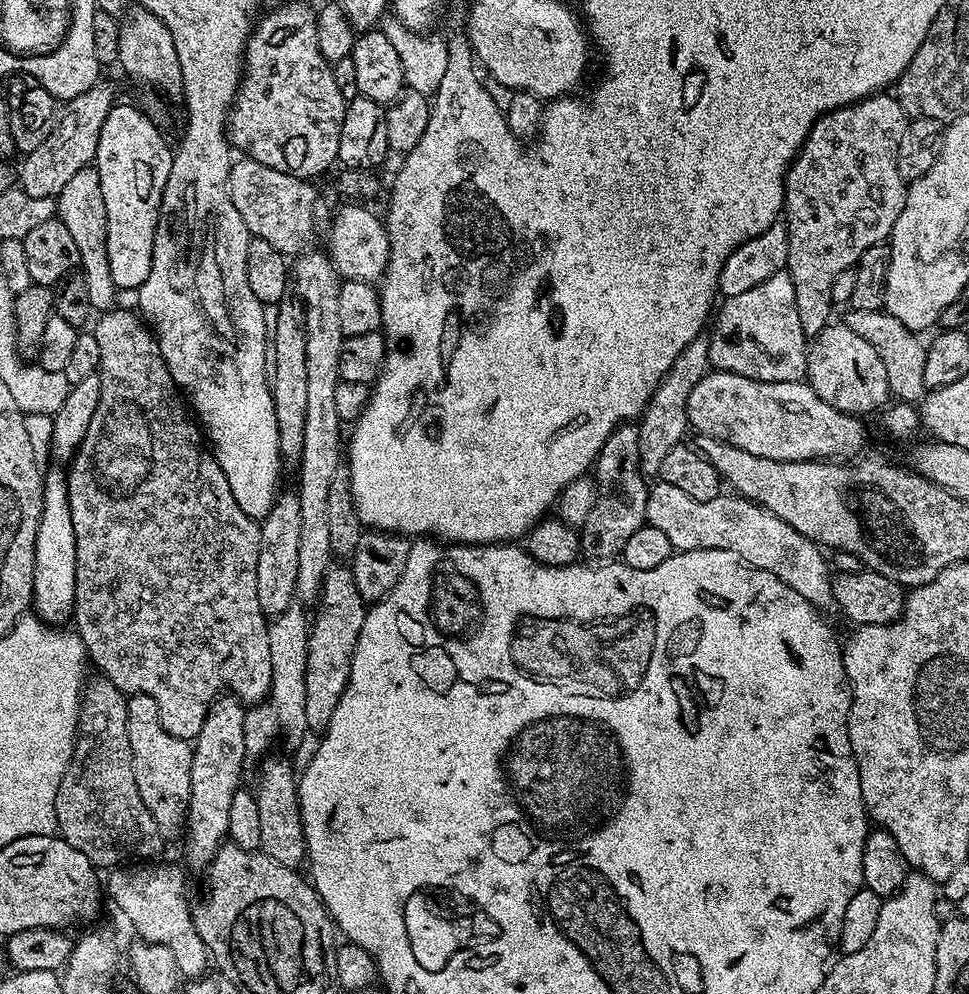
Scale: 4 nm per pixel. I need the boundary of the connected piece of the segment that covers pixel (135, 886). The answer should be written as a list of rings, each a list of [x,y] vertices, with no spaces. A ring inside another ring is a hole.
[[[144,862],[135,866],[113,869],[106,880],[106,894],[136,930],[135,935],[152,944],[167,946],[177,958],[177,970],[184,978],[205,975],[210,968],[208,947],[199,937],[192,920],[192,904],[188,902],[186,878],[172,864]]]

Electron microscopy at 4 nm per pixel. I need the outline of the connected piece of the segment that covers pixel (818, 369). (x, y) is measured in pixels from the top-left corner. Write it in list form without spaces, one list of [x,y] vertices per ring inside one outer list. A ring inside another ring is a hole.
[[[830,322],[817,336],[811,337],[806,380],[818,398],[822,398],[822,402],[830,402],[830,406],[843,412],[865,414],[864,412],[872,412],[875,408],[883,409],[890,400],[886,366],[882,366],[878,350],[874,350],[866,338],[854,334],[854,330],[842,322]]]

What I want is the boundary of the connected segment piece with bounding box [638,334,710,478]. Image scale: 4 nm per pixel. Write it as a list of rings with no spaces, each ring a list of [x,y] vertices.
[[[701,334],[698,338],[694,338],[694,342],[690,342],[690,346],[686,346],[686,350],[682,350],[682,354],[678,354],[678,358],[674,358],[674,366],[670,366],[670,370],[665,374],[664,380],[654,390],[646,411],[638,420],[640,430],[640,471],[645,477],[655,477],[660,471],[662,461],[666,459],[666,454],[670,454],[670,450],[674,450],[674,446],[685,439],[684,431],[689,431],[690,428],[688,423],[690,390],[695,384],[702,382],[702,378],[709,370],[708,338],[707,335]]]

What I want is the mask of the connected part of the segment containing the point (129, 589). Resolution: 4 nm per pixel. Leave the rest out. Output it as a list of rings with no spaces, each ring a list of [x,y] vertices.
[[[120,307],[105,311],[101,315],[104,317],[95,321],[97,324],[94,335],[100,351],[98,375],[102,382],[102,398],[98,398],[98,410],[94,410],[94,418],[90,418],[90,430],[86,438],[70,461],[72,472],[67,473],[68,505],[72,511],[72,525],[76,535],[76,601],[72,607],[74,631],[84,644],[89,661],[104,671],[103,679],[107,683],[118,686],[126,694],[141,692],[154,698],[154,702],[158,702],[160,721],[164,729],[174,738],[192,742],[202,730],[208,709],[225,690],[241,702],[260,702],[267,697],[272,685],[269,621],[262,606],[258,606],[260,524],[242,514],[242,506],[234,502],[230,482],[226,482],[222,466],[218,466],[197,421],[190,415],[176,383],[172,381],[170,370],[160,353],[160,344],[151,327],[135,311],[127,312]]]

